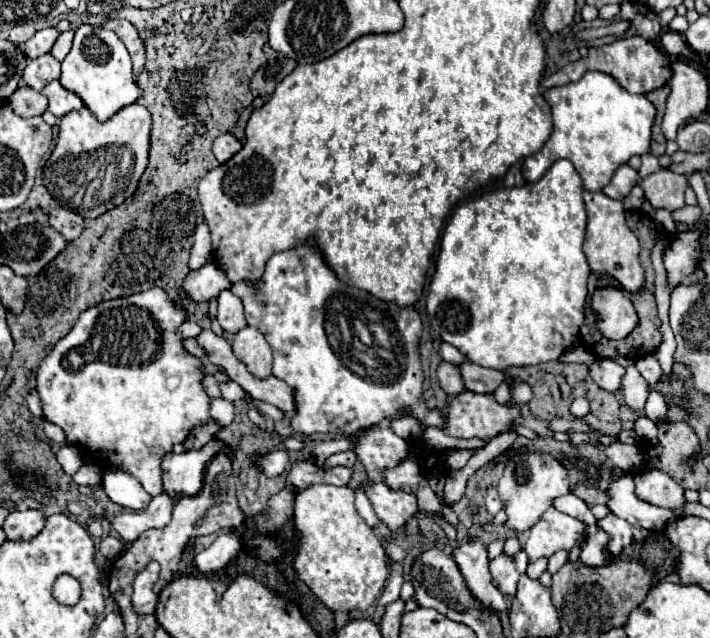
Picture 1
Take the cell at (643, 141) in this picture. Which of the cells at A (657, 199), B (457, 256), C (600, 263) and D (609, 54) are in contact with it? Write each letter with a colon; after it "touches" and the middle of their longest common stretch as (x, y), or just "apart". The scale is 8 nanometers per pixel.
A: apart
B: touches (573, 168)
C: touches (593, 190)
D: touches (601, 72)

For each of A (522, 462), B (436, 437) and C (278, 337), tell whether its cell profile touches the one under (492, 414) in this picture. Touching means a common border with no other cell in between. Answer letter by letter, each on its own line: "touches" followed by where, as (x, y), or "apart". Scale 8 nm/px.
A: apart
B: touches (461, 437)
C: touches (447, 422)

